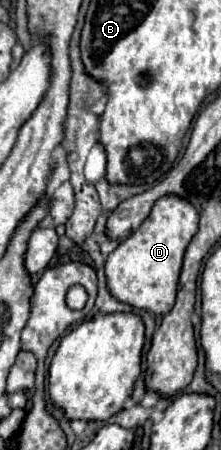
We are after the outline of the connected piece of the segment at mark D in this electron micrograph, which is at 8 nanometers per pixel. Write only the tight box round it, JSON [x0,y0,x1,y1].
[105,196,199,316]

